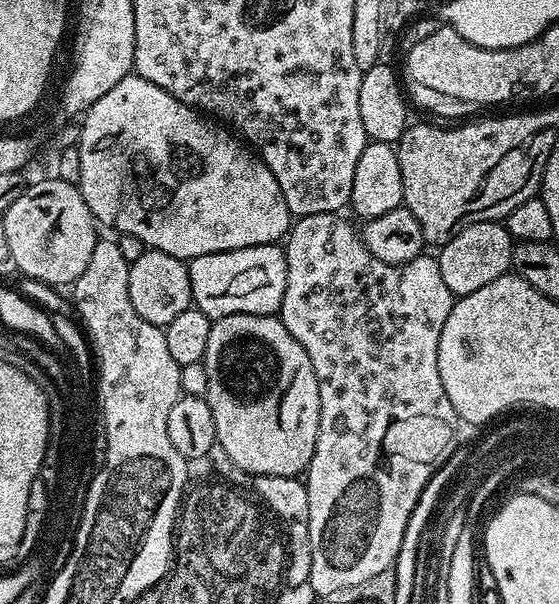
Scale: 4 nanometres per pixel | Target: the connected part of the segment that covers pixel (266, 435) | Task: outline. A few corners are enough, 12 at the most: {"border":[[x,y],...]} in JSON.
{"border":[[278,315],[212,320],[215,439],[244,474],[299,477],[321,399]]}

